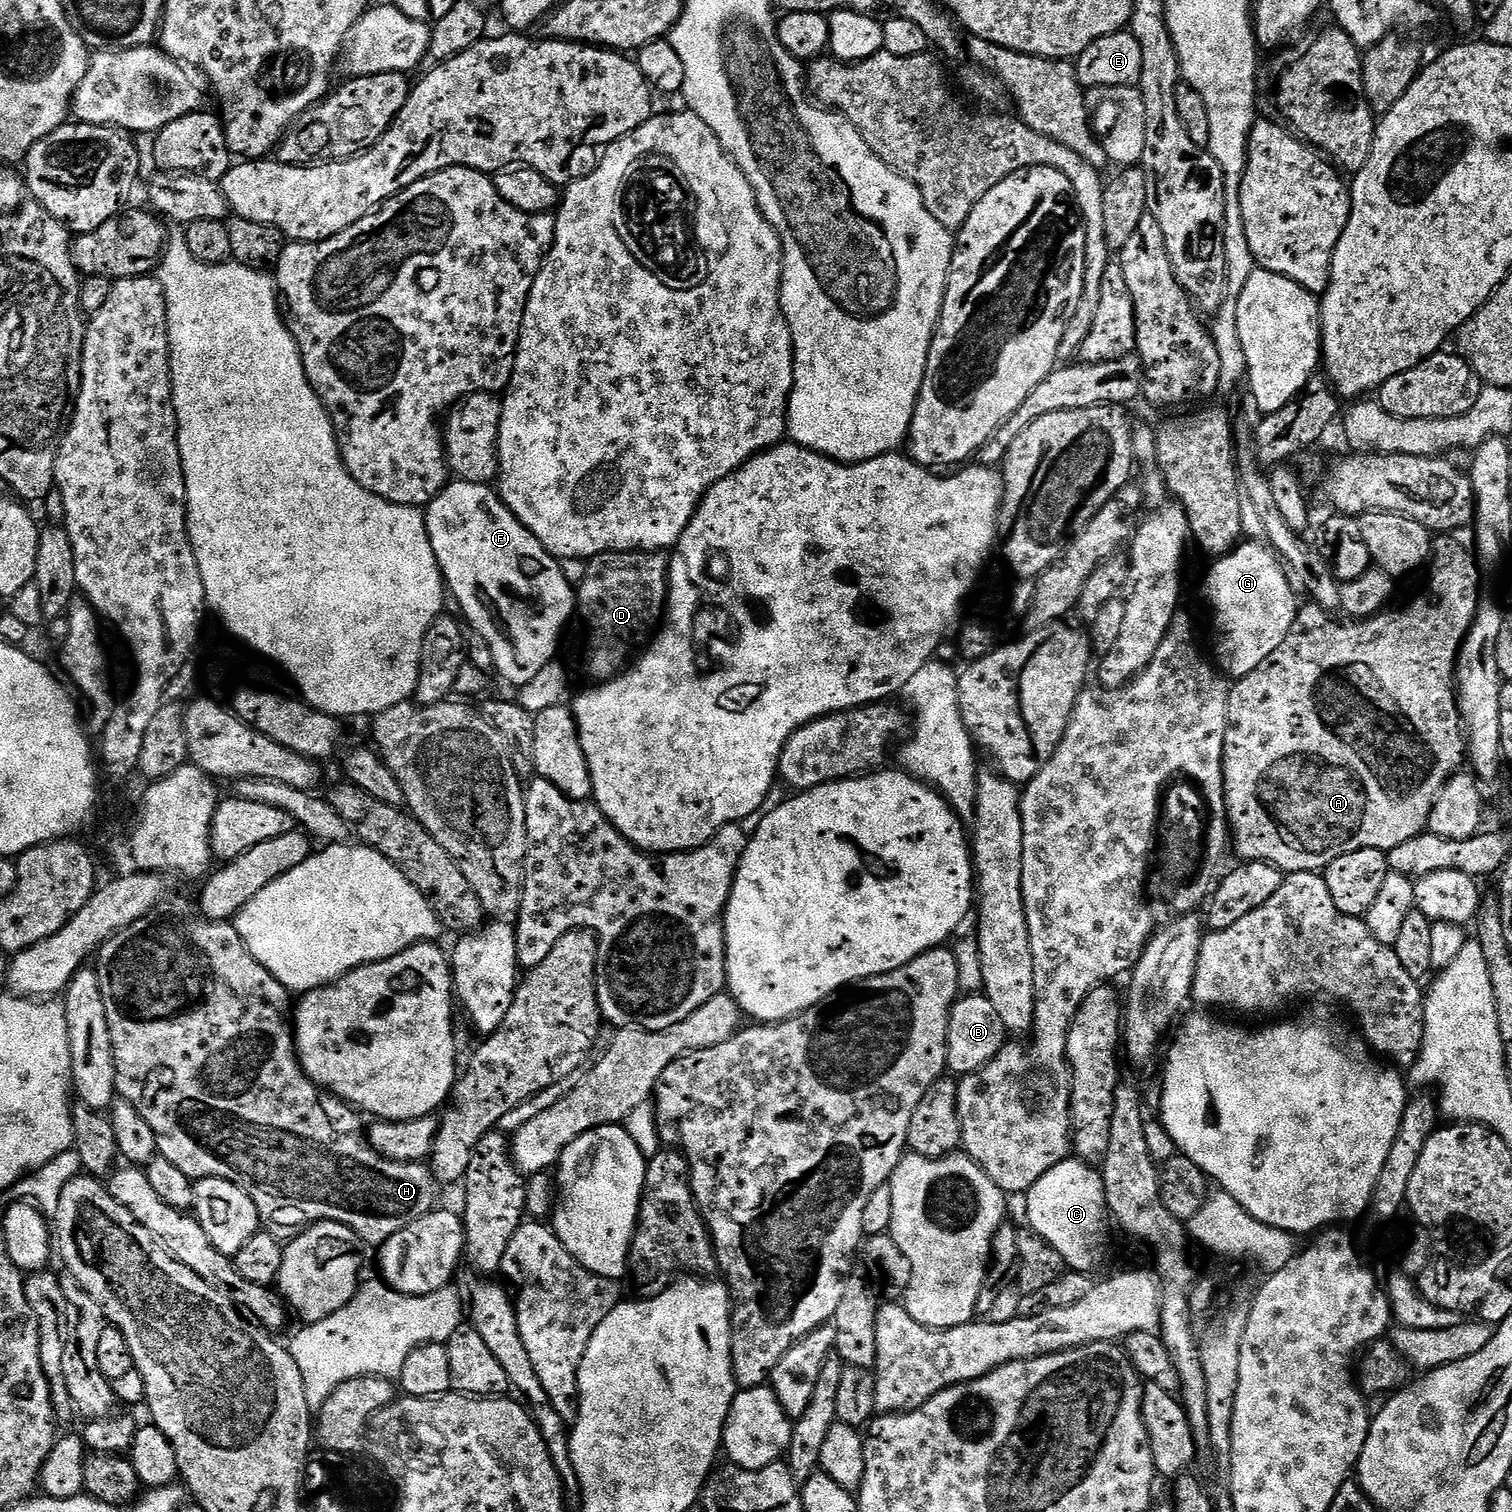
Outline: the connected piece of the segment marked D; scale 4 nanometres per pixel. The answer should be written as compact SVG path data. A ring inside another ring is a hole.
M604 552L587 561L588 573L578 586L576 608L578 620L580 616L584 623L580 652L584 655L584 672L592 679L589 681L603 682L617 675L641 647L639 636L647 637L661 623L668 603L668 561L663 552Z

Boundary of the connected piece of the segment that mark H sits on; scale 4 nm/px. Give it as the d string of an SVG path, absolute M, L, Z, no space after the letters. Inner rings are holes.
M172 896L156 904L147 916L142 917L138 922L134 922L130 926L126 926L122 931L116 932L109 938L103 946L98 949L98 955L94 960L94 967L98 974L98 986L102 986L102 1002L106 1002L106 1022L110 1022L110 1042L114 1046L114 1066L116 1067L116 1090L119 1099L130 1102L130 1106L134 1106L134 1110L138 1110L138 1114L142 1114L142 1118L146 1118L146 1126L150 1126L150 1130L154 1130L154 1138L156 1139L156 1151L161 1156L165 1156L170 1162L174 1162L174 1166L178 1166L178 1170L182 1170L182 1174L186 1174L188 1179L195 1182L205 1180L206 1178L222 1178L237 1184L240 1189L254 1202L254 1206L258 1210L261 1221L265 1225L276 1228L296 1228L292 1230L300 1230L309 1224L317 1224L323 1220L333 1220L339 1224L350 1226L350 1230L354 1230L364 1239L365 1245L379 1246L385 1244L394 1234L398 1234L406 1226L410 1226L410 1222L414 1222L418 1218L422 1218L428 1212L433 1211L437 1207L436 1195L442 1191L441 1185L436 1179L436 1175L432 1173L431 1167L427 1163L407 1164L406 1162L396 1162L390 1158L386 1158L382 1154L378 1154L378 1150L374 1150L368 1145L366 1139L365 1121L360 1121L357 1109L348 1104L339 1097L333 1096L326 1088L318 1087L318 1085L307 1075L305 1068L301 1064L297 1055L296 1037L294 1035L293 1025L284 1015L291 1013L294 1008L294 1000L290 995L290 990L282 982L278 982L278 978L274 974L270 974L270 970L266 970L266 966L262 966L262 962L258 962L258 958L254 958L254 954L250 954L250 950L246 946L246 942L242 942L242 938L238 934L235 923L225 922L223 920L205 920L197 915L198 908L195 903L192 904L184 896Z

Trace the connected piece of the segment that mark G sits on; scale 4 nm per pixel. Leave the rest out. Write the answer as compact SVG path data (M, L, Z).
M1241 543L1228 555L1219 557L1208 572L1208 600L1212 603L1212 624L1216 627L1212 632L1212 648L1216 651L1214 664L1228 678L1239 678L1250 674L1250 670L1258 670L1258 666L1278 650L1298 611L1296 596L1288 585L1290 576L1285 565L1271 547L1260 544Z

